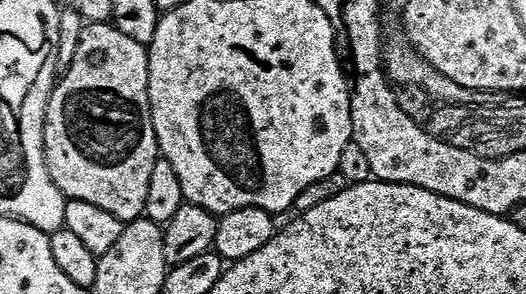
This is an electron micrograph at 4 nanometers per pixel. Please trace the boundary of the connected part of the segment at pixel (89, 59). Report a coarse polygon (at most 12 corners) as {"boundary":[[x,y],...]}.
{"boundary":[[82,30],[45,114],[66,200],[131,224],[159,158],[149,52]]}

